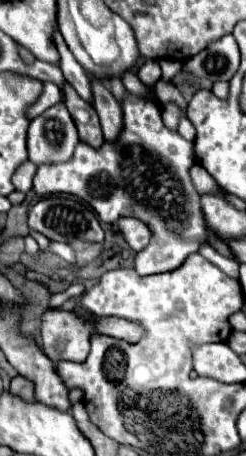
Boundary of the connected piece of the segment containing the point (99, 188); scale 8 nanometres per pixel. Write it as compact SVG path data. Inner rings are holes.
M128 94L122 102L122 112L124 112L124 130L122 130L120 138L114 144L104 144L100 150L94 150L92 146L80 142L74 150L74 156L68 162L38 166L38 172L34 176L34 192L40 198L50 196L50 194L74 194L74 196L86 200L96 210L100 220L106 222L106 224L116 224L120 220L120 216L142 218L144 222L150 224L150 228L154 232L154 238L144 250L140 250L136 254L134 268L140 276L168 272L168 270L178 268L182 264L182 260L186 260L188 254L196 252L198 246L206 242L208 226L202 218L200 196L194 190L194 186L190 182L190 176L188 176L188 168L194 164L194 144L184 140L178 132L172 132L162 124L160 106L150 96L142 98L142 96ZM142 160L144 160L144 206L132 192L128 192L128 184L136 186L136 182L126 182L126 180L134 180L134 176L138 174L136 170L138 170Z

